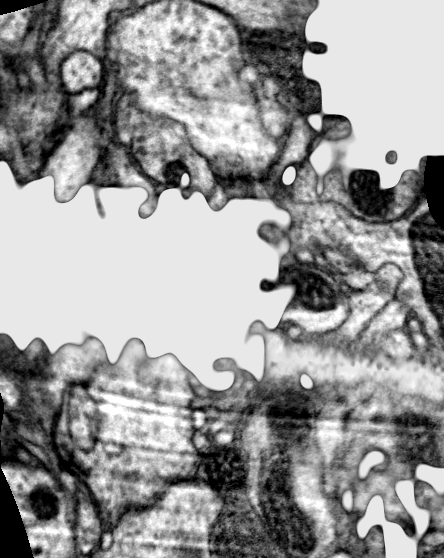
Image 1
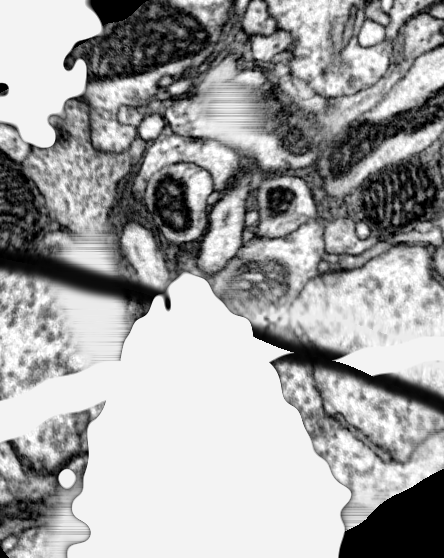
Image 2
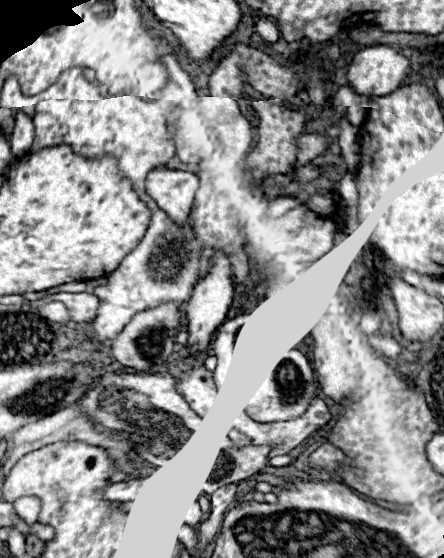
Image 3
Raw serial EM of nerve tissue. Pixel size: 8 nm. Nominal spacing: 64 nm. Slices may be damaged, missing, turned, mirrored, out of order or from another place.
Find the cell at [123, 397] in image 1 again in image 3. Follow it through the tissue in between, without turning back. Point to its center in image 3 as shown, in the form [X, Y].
[52, 226]

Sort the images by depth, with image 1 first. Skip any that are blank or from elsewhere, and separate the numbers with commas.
1, 2, 3

